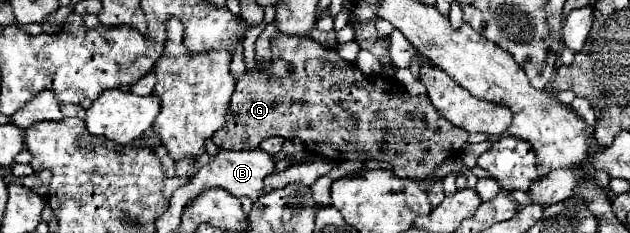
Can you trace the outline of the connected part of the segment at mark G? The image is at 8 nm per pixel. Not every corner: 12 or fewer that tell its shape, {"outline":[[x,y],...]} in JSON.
{"outline":[[313,38],[271,40],[213,142],[435,180],[469,132]]}

